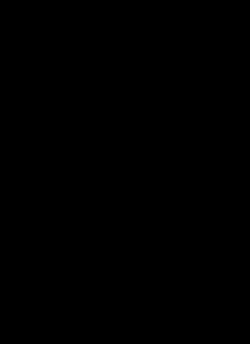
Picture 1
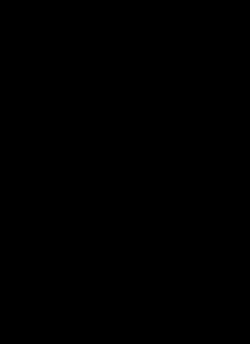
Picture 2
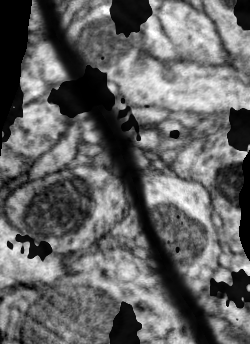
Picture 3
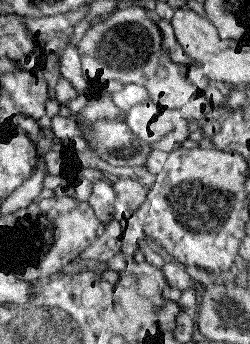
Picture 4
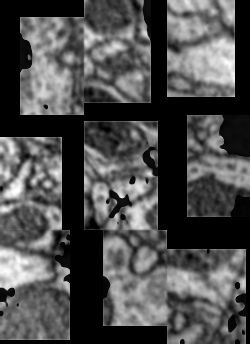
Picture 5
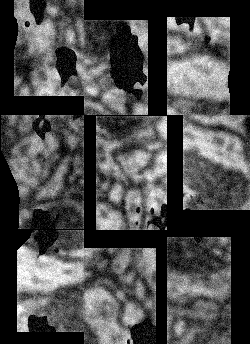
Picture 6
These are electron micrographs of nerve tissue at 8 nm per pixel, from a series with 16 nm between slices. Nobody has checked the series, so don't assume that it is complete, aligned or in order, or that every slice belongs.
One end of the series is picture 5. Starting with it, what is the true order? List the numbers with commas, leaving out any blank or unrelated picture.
5, 6, 3, 4

